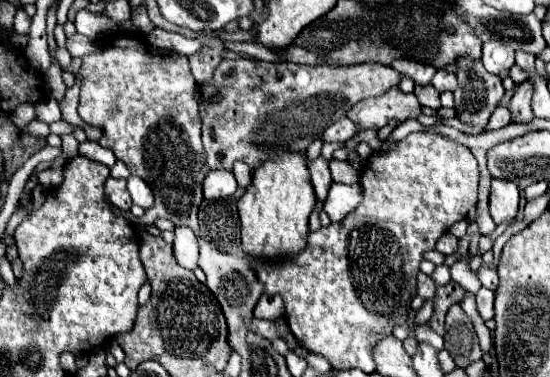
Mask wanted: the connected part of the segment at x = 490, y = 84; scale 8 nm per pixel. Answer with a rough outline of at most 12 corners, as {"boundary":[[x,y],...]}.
{"boundary":[[456,61],[456,117],[486,127],[504,97],[482,61]]}

